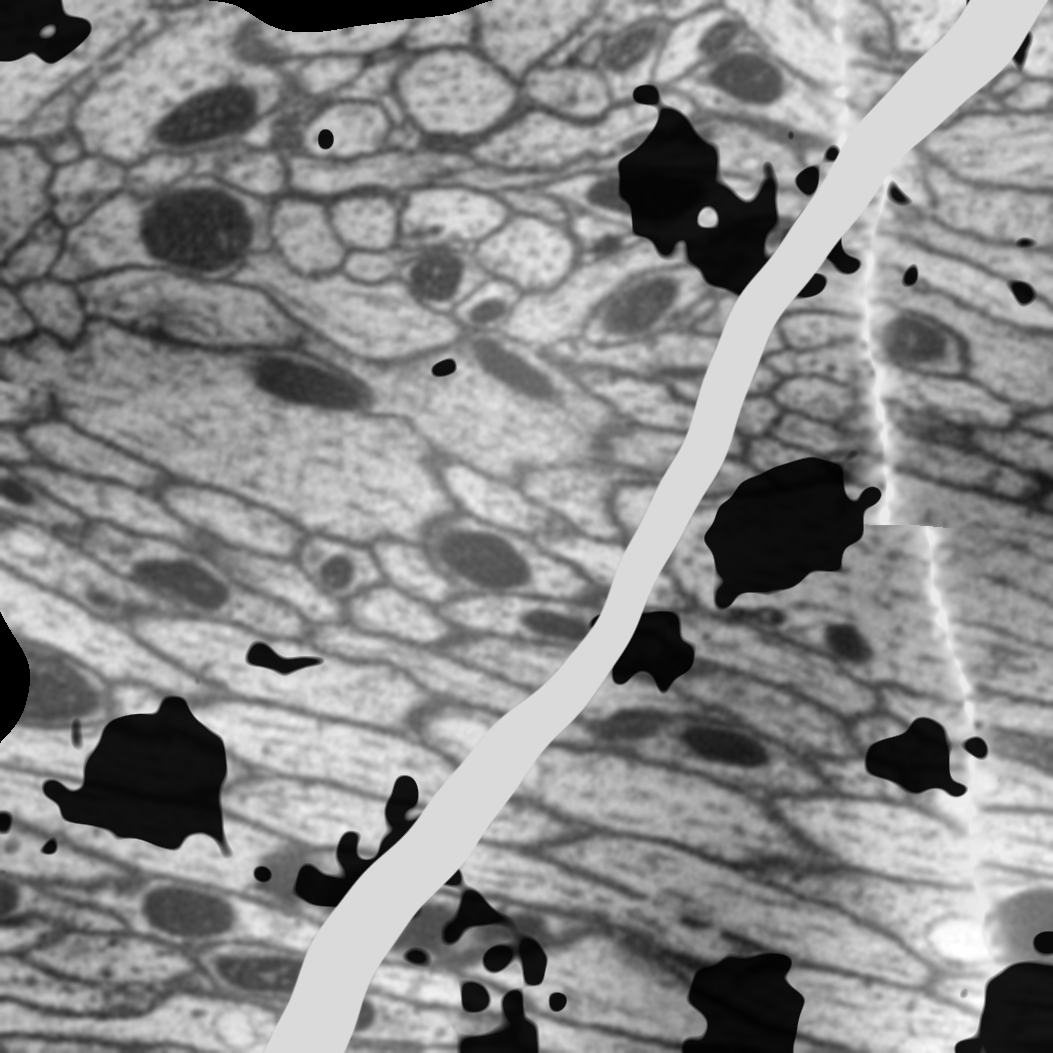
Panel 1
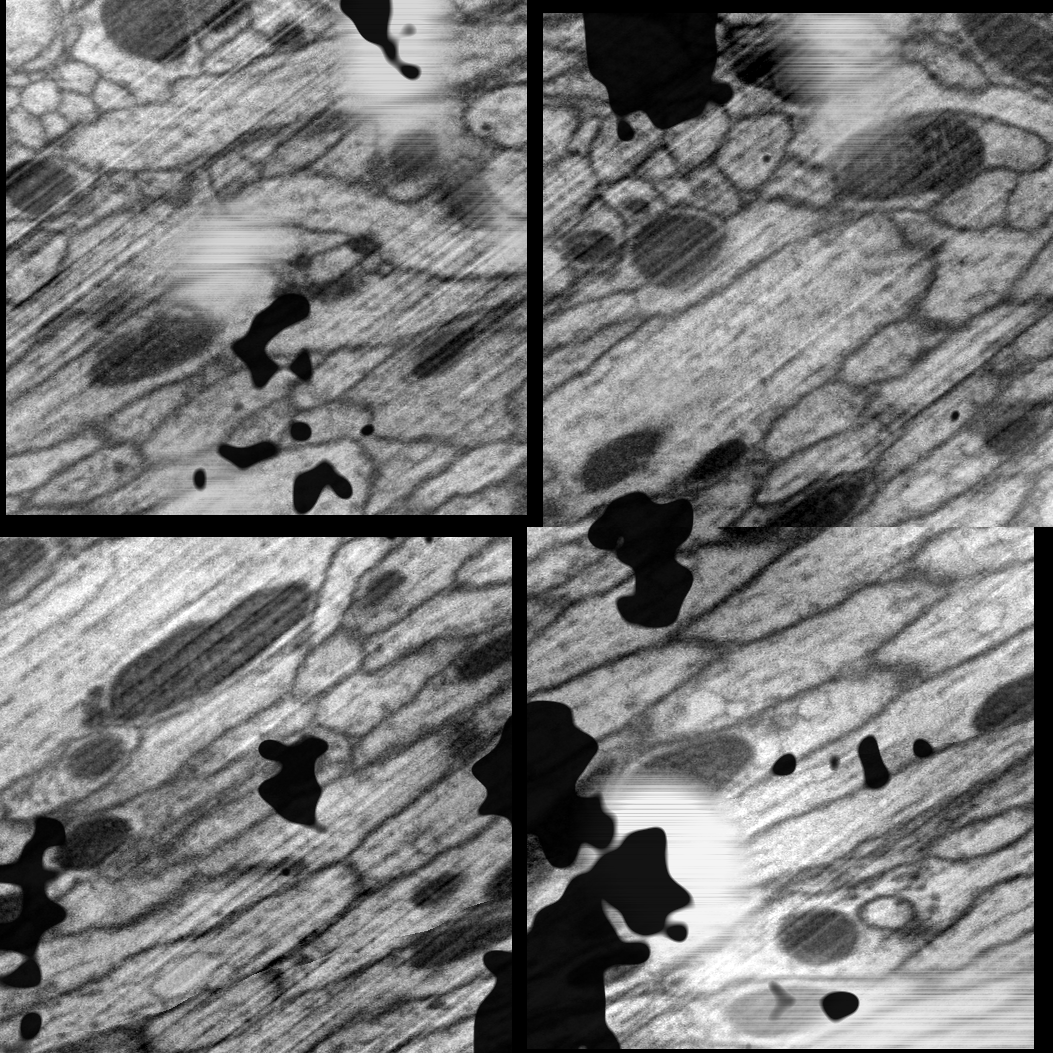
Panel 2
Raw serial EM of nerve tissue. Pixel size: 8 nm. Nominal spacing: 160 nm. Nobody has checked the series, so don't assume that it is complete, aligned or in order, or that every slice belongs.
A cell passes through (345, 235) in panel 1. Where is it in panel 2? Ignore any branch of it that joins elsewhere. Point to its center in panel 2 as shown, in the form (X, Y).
(694, 129)

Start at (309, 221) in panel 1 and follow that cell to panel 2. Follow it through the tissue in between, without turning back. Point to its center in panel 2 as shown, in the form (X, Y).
(756, 144)

